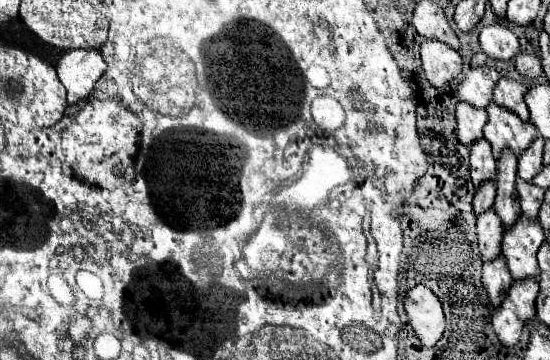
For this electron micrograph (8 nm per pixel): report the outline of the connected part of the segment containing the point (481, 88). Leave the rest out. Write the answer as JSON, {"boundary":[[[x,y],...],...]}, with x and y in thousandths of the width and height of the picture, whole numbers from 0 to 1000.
{"boundary":[[[865,186],[833,231],[829,264],[836,281],[847,281],[862,297],[884,297],[895,281],[895,247],[909,203],[898,186]]]}

